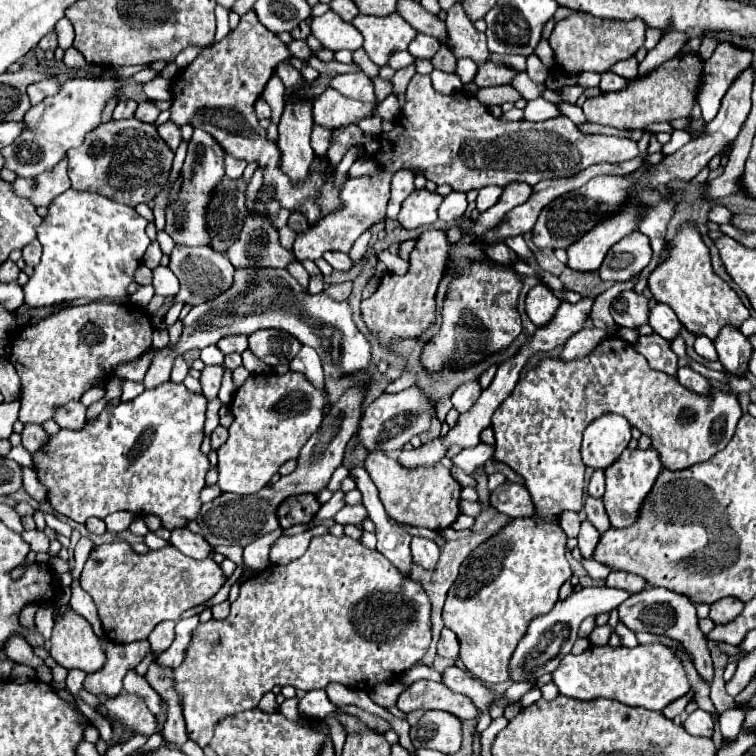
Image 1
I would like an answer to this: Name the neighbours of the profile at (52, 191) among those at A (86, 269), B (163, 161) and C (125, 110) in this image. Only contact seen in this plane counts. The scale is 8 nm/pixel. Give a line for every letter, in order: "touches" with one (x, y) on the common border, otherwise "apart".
A: touches (58, 195)
B: touches (67, 171)
C: apart

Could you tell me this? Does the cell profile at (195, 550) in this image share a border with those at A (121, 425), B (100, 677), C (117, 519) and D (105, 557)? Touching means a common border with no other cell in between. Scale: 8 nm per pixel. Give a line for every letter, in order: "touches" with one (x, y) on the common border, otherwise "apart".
A: touches (178, 528)
B: apart
C: apart
D: touches (186, 555)

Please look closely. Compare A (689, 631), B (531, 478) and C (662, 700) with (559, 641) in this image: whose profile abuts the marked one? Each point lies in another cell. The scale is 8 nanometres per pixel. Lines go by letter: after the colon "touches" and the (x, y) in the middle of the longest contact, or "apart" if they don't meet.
A: touches (623, 601)
B: touches (525, 634)
C: touches (560, 662)

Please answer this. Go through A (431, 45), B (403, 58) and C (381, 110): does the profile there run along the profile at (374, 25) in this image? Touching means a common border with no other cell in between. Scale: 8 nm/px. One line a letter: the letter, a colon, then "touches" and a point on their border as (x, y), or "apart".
A: touches (411, 40)
B: touches (394, 53)
C: apart

